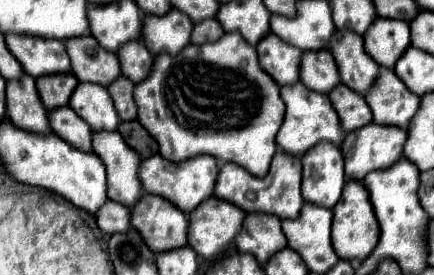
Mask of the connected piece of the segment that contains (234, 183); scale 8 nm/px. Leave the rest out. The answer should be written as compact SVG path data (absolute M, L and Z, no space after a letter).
M276 151L266 177L254 177L252 173L248 173L244 167L240 167L236 163L224 163L220 167L220 175L216 179L214 195L218 199L238 205L246 213L270 213L280 219L294 219L294 217L298 217L302 203L304 203L302 195L300 195L300 181L302 181L300 159L294 155Z

